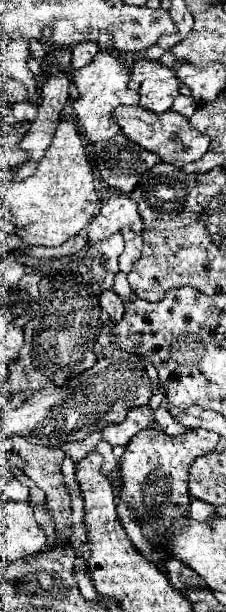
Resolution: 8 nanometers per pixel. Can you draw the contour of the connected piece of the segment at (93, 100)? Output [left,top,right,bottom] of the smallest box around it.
[72,51,138,141]

